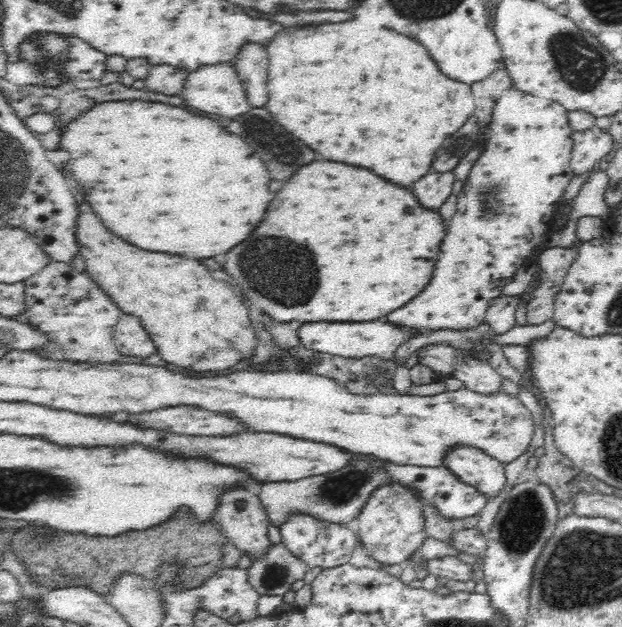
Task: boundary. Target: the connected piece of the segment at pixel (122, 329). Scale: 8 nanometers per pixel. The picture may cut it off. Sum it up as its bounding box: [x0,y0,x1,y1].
[112,312,158,358]

